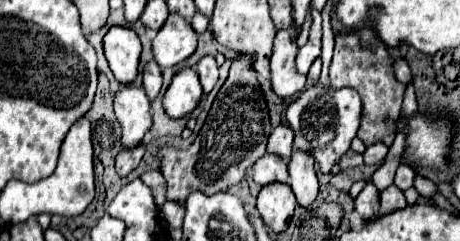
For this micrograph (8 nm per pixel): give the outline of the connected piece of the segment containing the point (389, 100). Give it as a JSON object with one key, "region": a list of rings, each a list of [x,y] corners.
{"region":[[[346,33],[346,35],[336,37],[334,57],[330,63],[330,81],[334,89],[352,87],[362,97],[364,113],[362,113],[358,139],[362,139],[366,145],[382,141],[384,145],[390,147],[396,135],[394,129],[396,129],[396,121],[400,115],[406,87],[394,77],[392,57],[388,55],[388,51],[382,49],[382,45],[376,45],[374,51],[372,49],[368,51],[366,45],[360,45],[360,39],[362,39],[362,33]]]}

